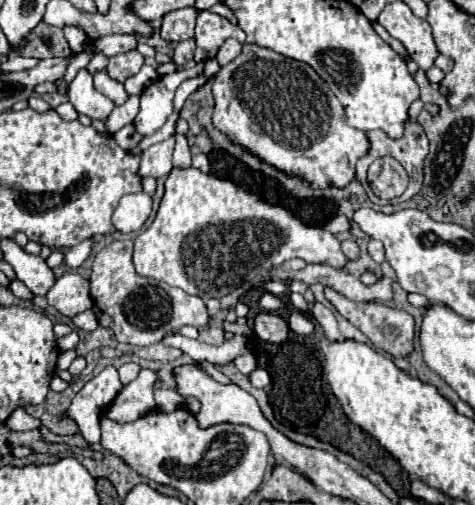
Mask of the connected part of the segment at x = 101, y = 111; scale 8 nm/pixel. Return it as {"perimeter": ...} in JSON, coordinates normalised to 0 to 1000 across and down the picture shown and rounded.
{"perimeter":[[[168,139],[164,150],[152,158],[143,194],[152,210],[164,218],[164,226],[181,226],[194,238],[223,242],[240,218],[240,206],[232,206],[232,194],[223,194],[194,170],[194,150],[181,139]]]}

